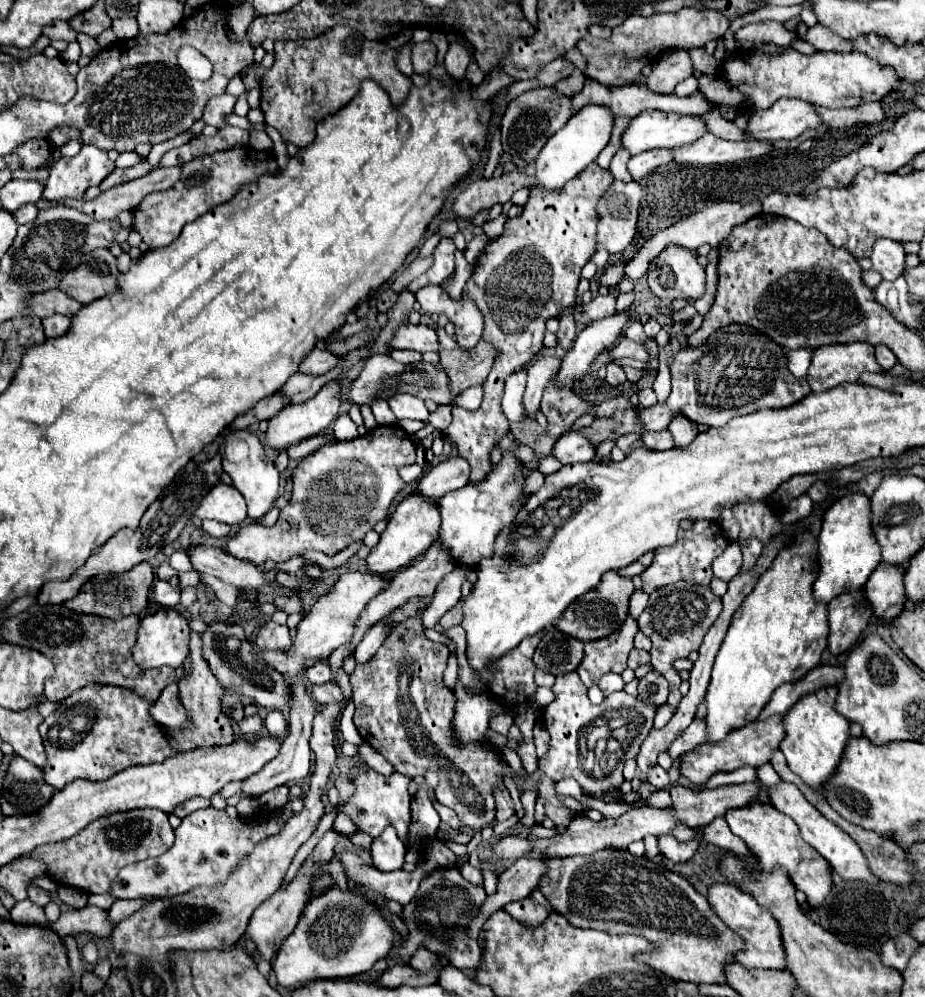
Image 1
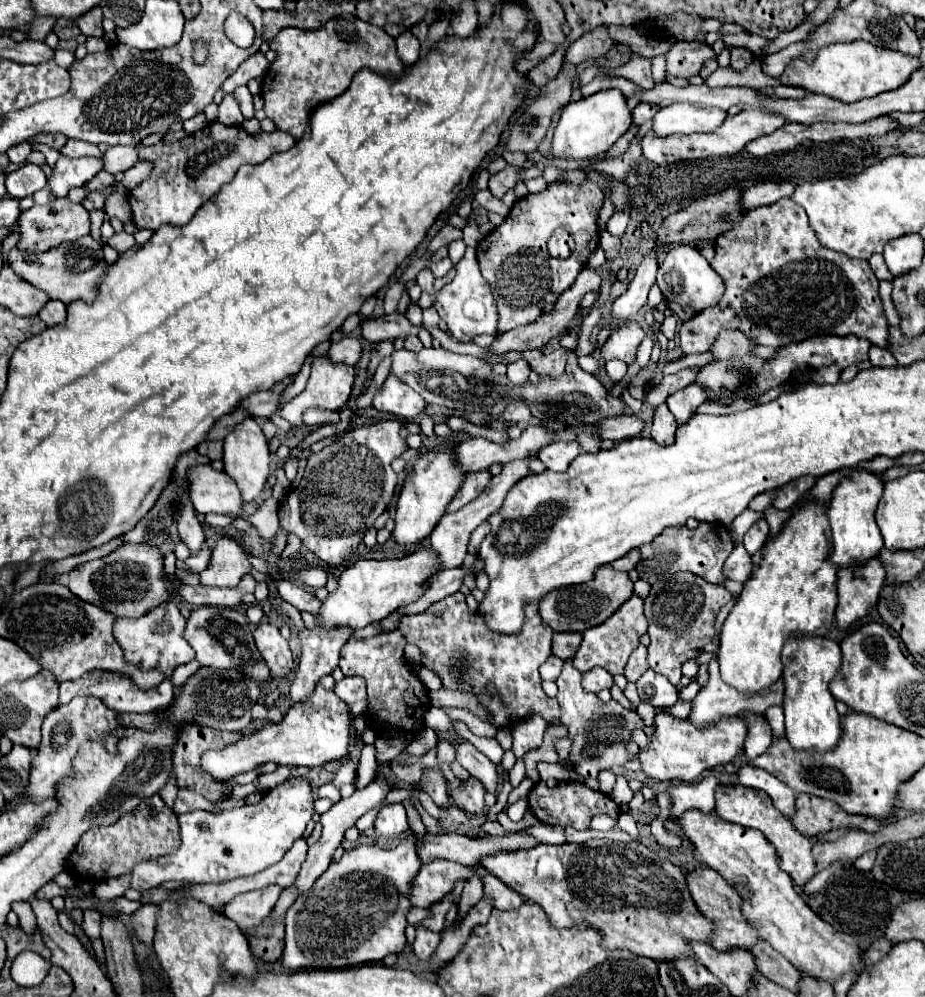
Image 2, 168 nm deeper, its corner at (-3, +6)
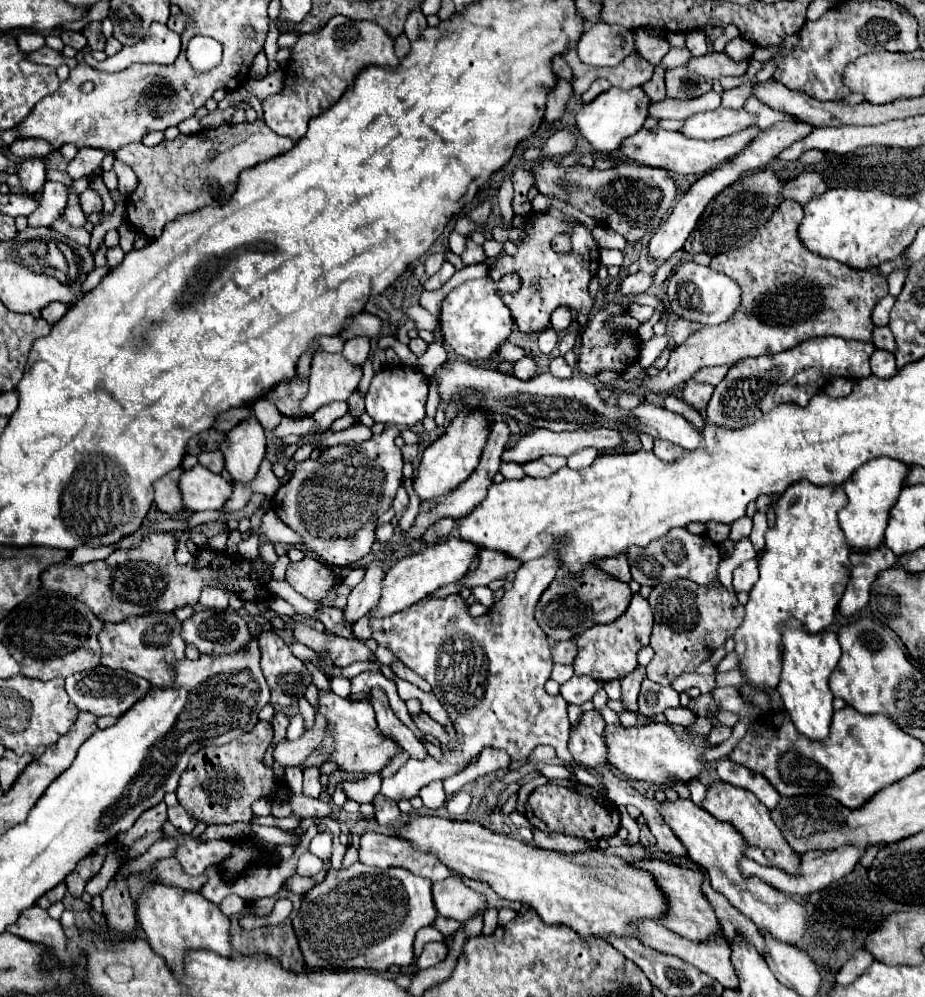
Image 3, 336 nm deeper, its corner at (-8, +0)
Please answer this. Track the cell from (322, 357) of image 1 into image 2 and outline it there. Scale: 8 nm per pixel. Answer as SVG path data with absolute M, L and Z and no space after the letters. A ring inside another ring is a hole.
M345 336L339 342L333 342L329 348L329 358L333 362L355 366L359 362L359 356L361 356L361 342L359 338L353 336Z

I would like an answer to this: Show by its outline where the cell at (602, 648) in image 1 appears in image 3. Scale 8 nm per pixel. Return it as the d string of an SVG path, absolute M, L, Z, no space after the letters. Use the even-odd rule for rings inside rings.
M634 594L628 610L618 620L610 624L596 624L574 638L574 642L578 644L574 672L588 676L626 676L638 666L636 654L642 646L648 646L650 630L652 630L652 610L648 606L648 600L644 600L640 594Z

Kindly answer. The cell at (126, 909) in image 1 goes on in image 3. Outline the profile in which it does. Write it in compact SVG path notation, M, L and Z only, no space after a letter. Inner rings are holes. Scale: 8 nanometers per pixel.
M304 854L298 858L298 864L296 864L296 874L298 876L314 876L322 870L322 860L314 854Z

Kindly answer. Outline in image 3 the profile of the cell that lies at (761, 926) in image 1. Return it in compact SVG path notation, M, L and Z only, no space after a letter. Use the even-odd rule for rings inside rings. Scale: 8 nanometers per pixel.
M642 860L642 862L636 862L636 866L648 868L650 872L656 874L656 882L664 888L664 894L672 904L672 916L668 916L668 920L660 920L660 924L664 924L666 928L670 928L680 936L686 936L692 942L708 942L714 938L714 934L720 932L720 922L714 914L714 908L702 892L704 874L700 870L680 868L676 864L666 864L662 860Z

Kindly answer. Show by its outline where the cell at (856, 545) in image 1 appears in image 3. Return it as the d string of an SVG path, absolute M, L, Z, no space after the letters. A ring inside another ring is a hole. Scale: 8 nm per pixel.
M876 458L868 464L860 466L852 478L844 482L848 504L838 512L842 532L846 542L856 552L870 552L876 550L884 542L884 528L888 522L888 512L892 504L896 504L896 496L904 486L904 476L908 474L908 466L900 464L892 458Z

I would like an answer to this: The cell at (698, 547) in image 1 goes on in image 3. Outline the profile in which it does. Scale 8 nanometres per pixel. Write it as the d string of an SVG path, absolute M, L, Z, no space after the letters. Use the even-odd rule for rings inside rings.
M672 528L660 540L648 544L646 548L630 548L626 552L628 562L632 564L632 580L640 586L658 586L660 582L670 582L674 578L688 578L700 586L716 586L718 580L718 564L722 560L718 544L708 536L690 534L686 528Z

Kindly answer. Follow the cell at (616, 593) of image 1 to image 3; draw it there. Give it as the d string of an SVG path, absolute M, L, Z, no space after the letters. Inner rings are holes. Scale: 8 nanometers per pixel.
M586 568L584 578L568 580L568 576L558 576L542 594L540 604L536 606L536 620L540 628L554 640L570 640L582 630L594 624L614 622L624 614L632 598L632 592L626 582L620 582L600 568Z

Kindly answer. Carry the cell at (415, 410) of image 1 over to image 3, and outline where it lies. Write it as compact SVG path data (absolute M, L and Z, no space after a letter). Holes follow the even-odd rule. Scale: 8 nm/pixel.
M390 366L378 372L372 378L366 406L368 414L374 422L382 424L398 424L398 426L414 426L424 420L426 416L426 398L428 398L428 378L418 370L410 366Z

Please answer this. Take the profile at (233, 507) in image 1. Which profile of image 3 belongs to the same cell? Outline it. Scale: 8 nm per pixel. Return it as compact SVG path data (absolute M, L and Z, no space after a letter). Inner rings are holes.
M196 464L180 476L180 492L184 494L184 504L192 512L222 510L224 502L232 496L234 486L220 474Z

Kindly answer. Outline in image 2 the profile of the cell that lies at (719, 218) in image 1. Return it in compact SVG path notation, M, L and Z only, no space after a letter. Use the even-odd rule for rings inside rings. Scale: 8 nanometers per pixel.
M761 182L755 184L751 188L745 190L743 198L741 198L741 206L743 210L753 210L765 204L773 204L781 198L791 198L791 194L795 192L795 184L793 182Z

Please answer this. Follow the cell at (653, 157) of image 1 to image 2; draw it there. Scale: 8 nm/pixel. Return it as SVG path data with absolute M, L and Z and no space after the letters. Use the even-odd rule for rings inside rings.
M743 110L737 116L729 116L715 132L709 134L691 134L691 136L681 136L681 134L673 134L673 136L657 136L655 132L647 132L641 138L641 150L643 156L649 162L655 164L673 164L673 162L681 162L681 160L701 160L701 158L713 158L713 156L733 156L737 152L741 152L745 148L747 142L765 136L765 134L773 134L777 128L781 128L785 124L785 120L781 116L763 112L763 110Z

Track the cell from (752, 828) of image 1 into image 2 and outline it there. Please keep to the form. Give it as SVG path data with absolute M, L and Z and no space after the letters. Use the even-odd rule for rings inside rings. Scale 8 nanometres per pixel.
M719 784L719 790L715 790L715 804L717 804L715 814L719 818L741 824L745 828L761 830L765 834L767 842L775 846L781 870L785 870L797 886L805 886L815 876L815 860L811 856L813 844L805 836L801 836L793 828L793 824L783 814L779 814L779 810L775 810L775 806L771 804L771 798L767 794L763 794L763 790L747 788L741 784Z

